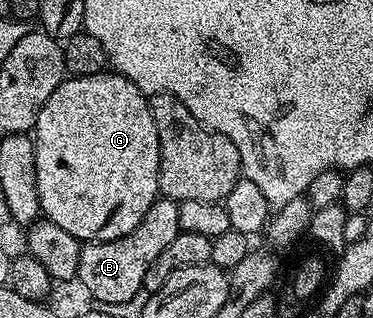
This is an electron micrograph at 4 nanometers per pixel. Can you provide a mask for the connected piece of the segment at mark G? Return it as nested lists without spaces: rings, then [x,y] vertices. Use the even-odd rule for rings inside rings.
[[[115,71],[64,79],[42,107],[34,130],[40,212],[82,243],[130,235],[160,196],[160,144],[148,97]]]

